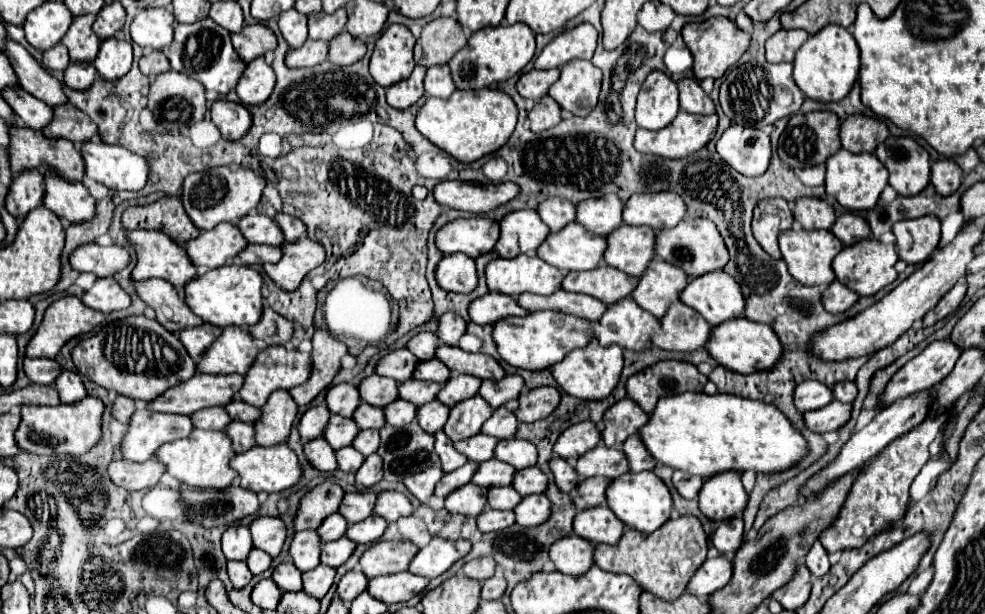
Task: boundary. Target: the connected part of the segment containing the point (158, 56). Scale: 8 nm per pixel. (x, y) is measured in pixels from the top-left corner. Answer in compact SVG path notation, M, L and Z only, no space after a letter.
M152 50L148 54L144 54L140 58L140 70L150 76L150 74L162 74L162 72L168 72L170 70L170 62L168 58L160 52L160 50Z

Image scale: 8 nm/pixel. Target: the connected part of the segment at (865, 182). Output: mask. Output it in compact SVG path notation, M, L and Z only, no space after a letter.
M838 150L826 160L826 192L838 200L840 206L862 212L874 208L882 188L888 184L888 170L874 154L852 154L848 150Z

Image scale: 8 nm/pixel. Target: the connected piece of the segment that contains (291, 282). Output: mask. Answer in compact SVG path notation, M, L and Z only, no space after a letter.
M304 238L300 244L288 244L284 242L284 256L278 264L264 264L264 272L286 292L294 292L306 274L320 266L326 258L324 248L310 240Z

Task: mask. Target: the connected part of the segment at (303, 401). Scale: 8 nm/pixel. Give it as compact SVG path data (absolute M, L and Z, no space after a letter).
M316 330L312 338L312 376L308 384L300 384L290 390L290 396L296 400L298 406L310 404L322 390L326 390L334 376L340 370L340 360L348 354L348 348L338 338L332 338L326 330Z

